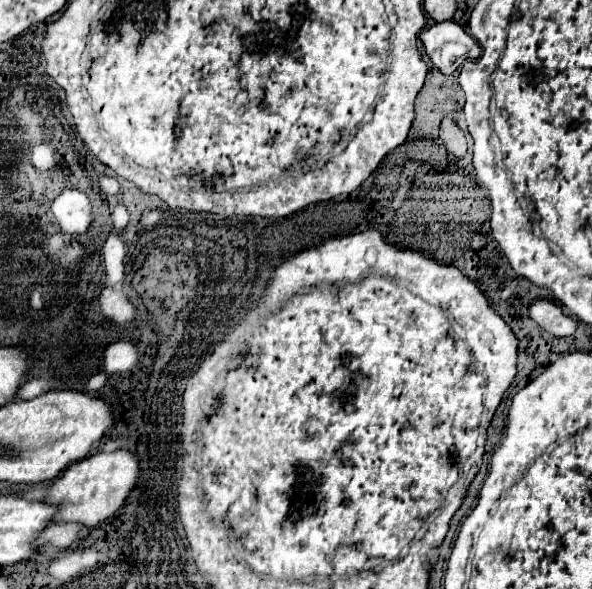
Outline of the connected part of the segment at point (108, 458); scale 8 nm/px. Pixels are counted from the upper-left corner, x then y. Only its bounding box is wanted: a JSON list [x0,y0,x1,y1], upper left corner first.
[44,450,142,526]

